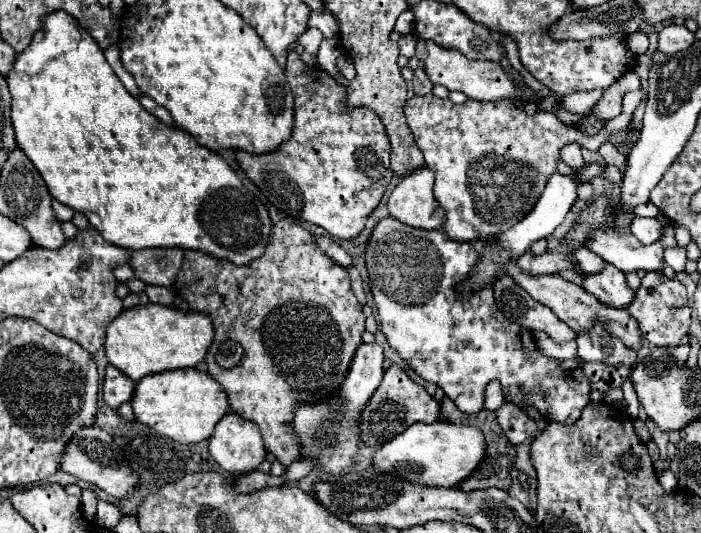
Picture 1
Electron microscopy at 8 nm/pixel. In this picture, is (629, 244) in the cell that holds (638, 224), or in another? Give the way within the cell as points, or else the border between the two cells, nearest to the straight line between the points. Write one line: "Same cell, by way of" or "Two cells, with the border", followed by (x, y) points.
Two cells, with the border (629, 229), (632, 231), (632, 234), (634, 234), (634, 236), (636, 236), (636, 238), (640, 240), (642, 244), (650, 245), (662, 242), (663, 225)

